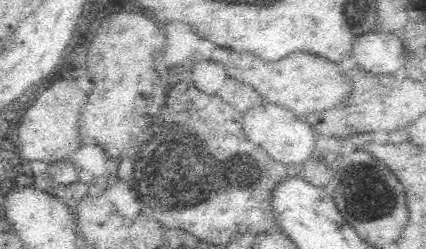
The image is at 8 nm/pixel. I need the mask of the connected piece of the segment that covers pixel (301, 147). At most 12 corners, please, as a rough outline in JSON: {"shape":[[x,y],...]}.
{"shape":[[267,103],[245,111],[243,133],[283,163],[302,163],[311,129]]}

